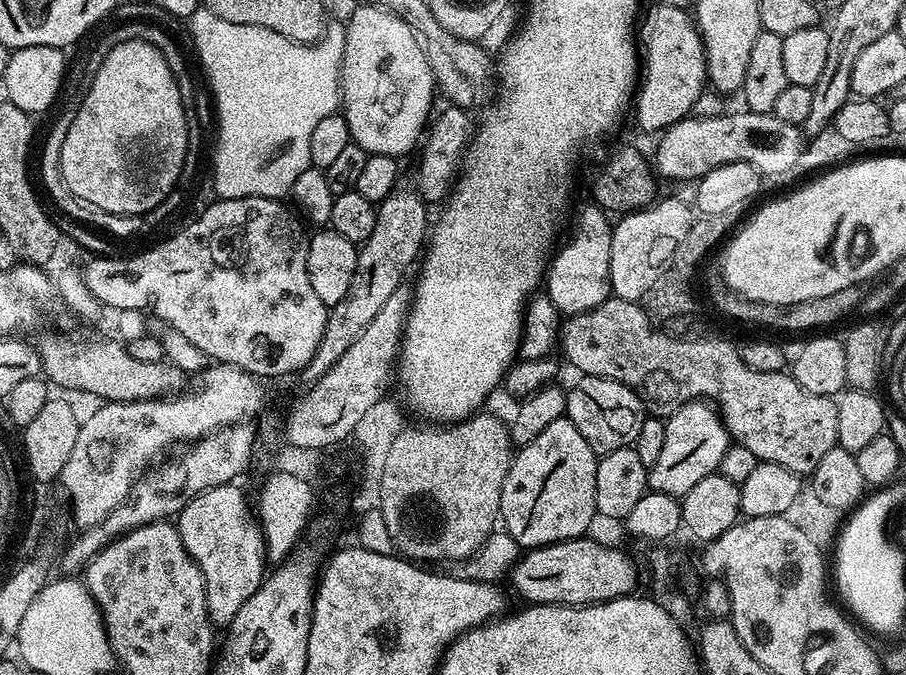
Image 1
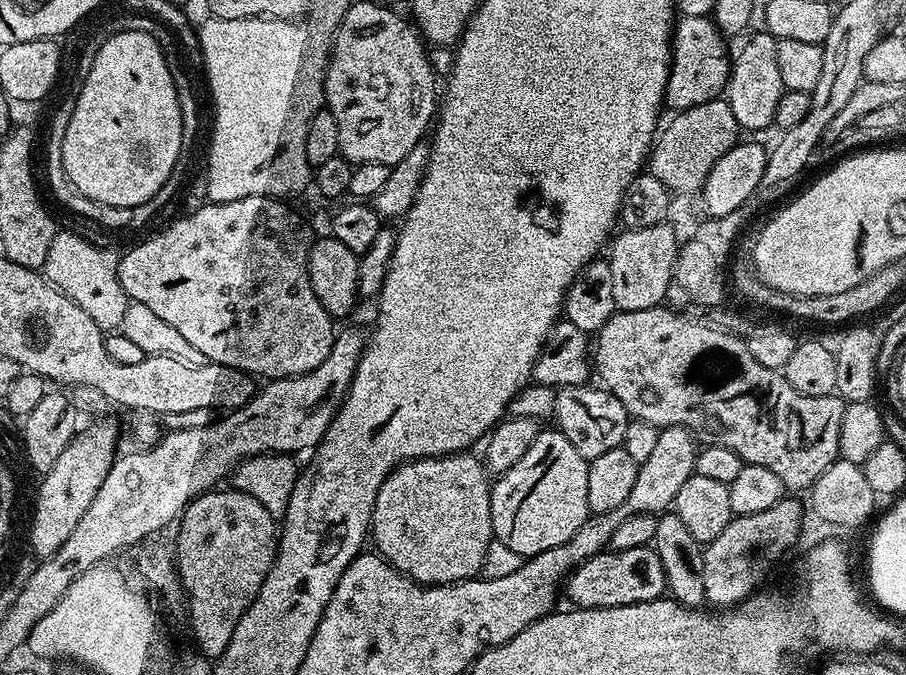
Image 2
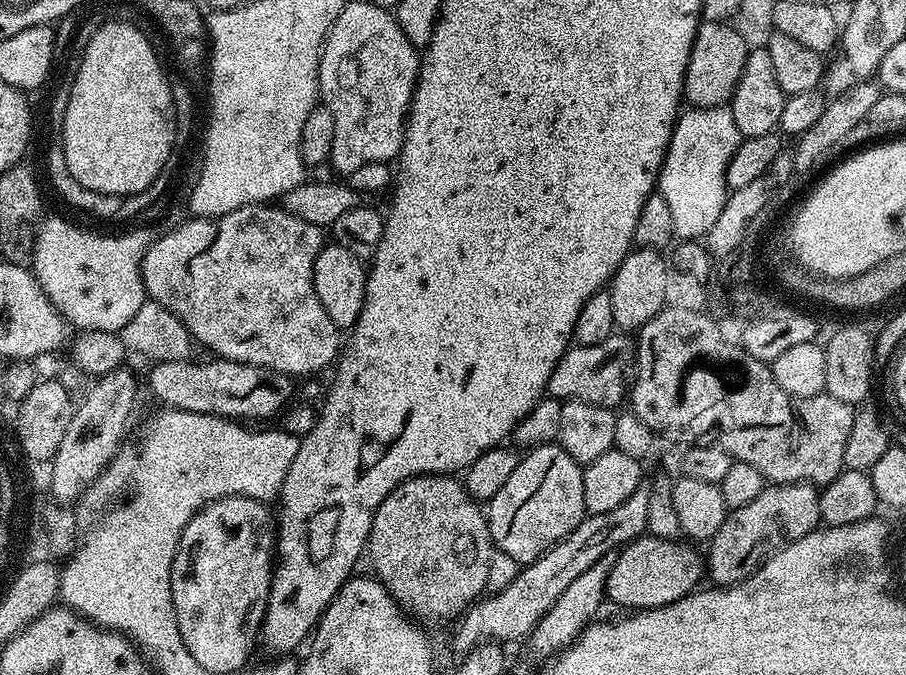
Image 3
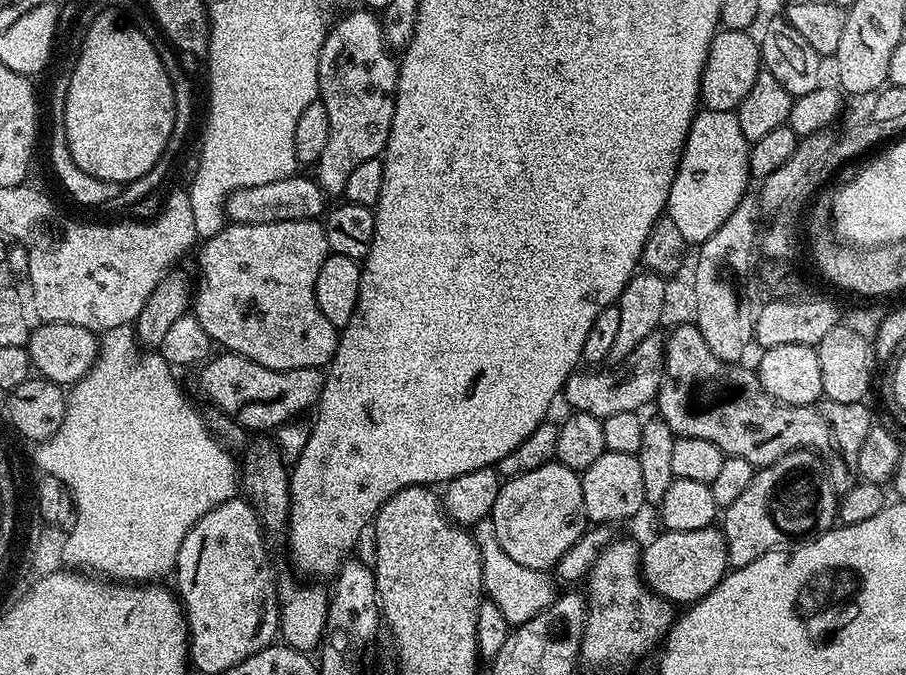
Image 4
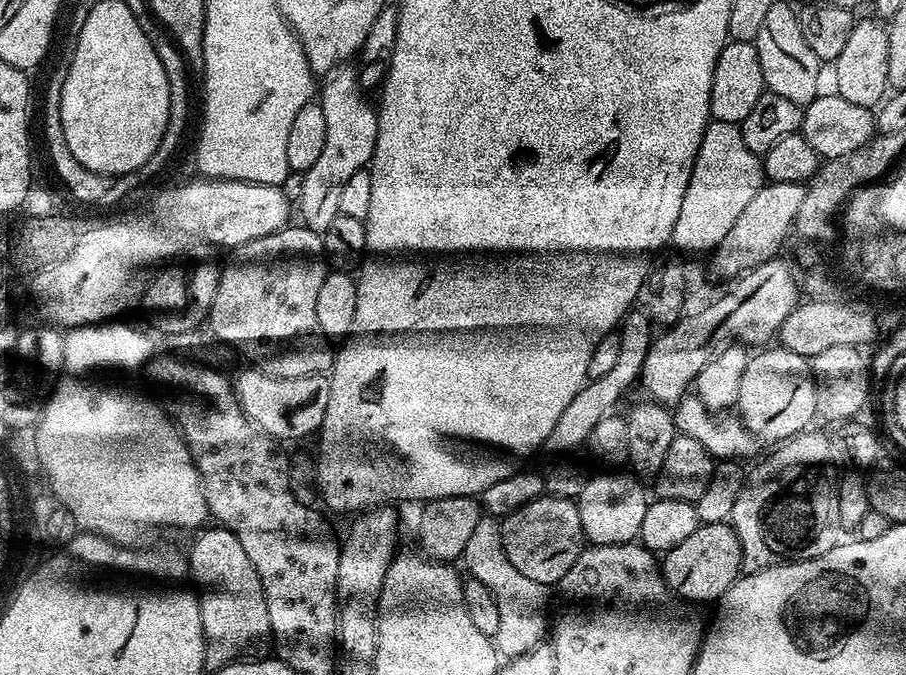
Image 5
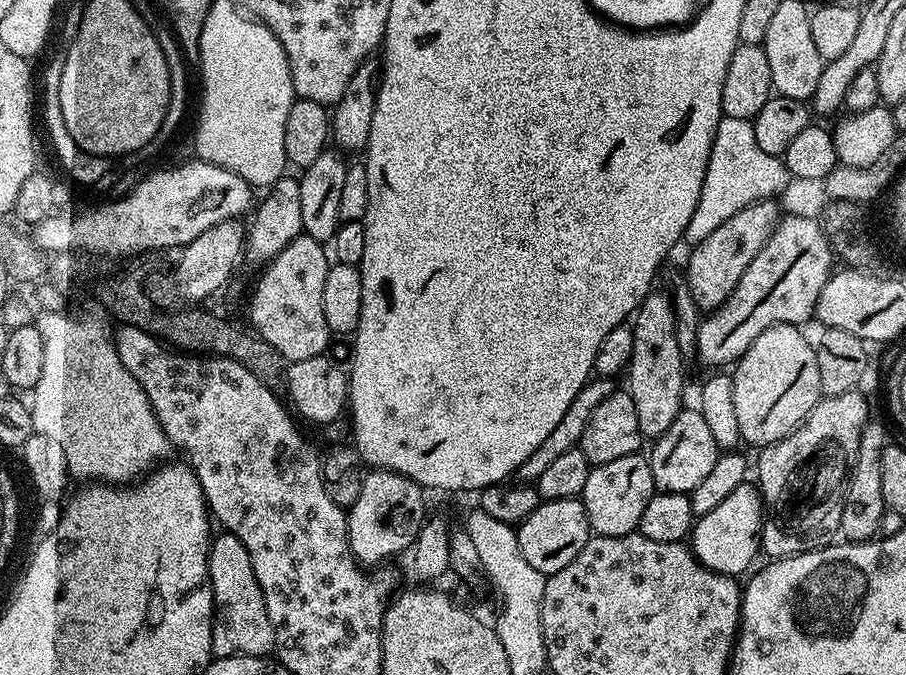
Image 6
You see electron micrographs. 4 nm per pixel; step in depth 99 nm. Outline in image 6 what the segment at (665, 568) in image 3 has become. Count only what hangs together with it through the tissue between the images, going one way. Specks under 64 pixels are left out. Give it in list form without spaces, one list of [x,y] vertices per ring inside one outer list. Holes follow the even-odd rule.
[[[745,482],[738,486],[710,514],[699,517],[690,533],[690,547],[696,560],[711,572],[740,578],[761,551],[760,532],[764,528],[764,500],[755,483]]]

